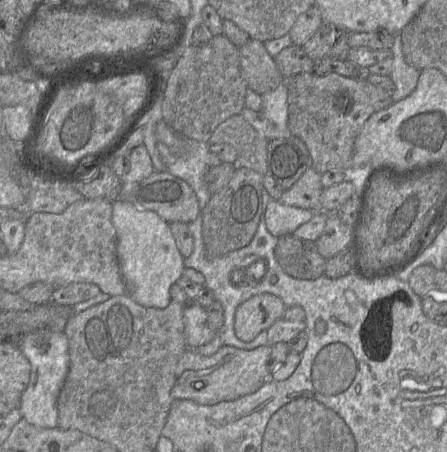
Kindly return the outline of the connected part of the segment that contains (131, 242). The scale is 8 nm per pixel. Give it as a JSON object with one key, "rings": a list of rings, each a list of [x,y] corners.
{"rings":[[[117,199],[112,224],[116,230],[116,252],[127,295],[147,308],[165,309],[171,303],[170,287],[183,276],[184,258],[177,249],[168,222],[155,212],[142,210]]]}

